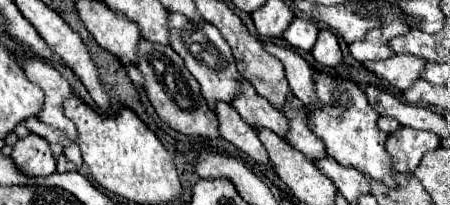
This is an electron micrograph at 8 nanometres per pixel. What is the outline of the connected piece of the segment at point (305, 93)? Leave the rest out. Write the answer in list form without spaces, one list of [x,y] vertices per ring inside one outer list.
[[[263,44],[265,50],[269,54],[273,54],[275,58],[279,58],[285,66],[285,76],[287,76],[287,82],[293,90],[293,94],[305,104],[305,106],[317,106],[319,100],[317,100],[317,94],[315,94],[315,78],[313,78],[313,68],[299,56],[295,54],[293,50],[287,50],[287,48],[281,48],[277,44]]]

